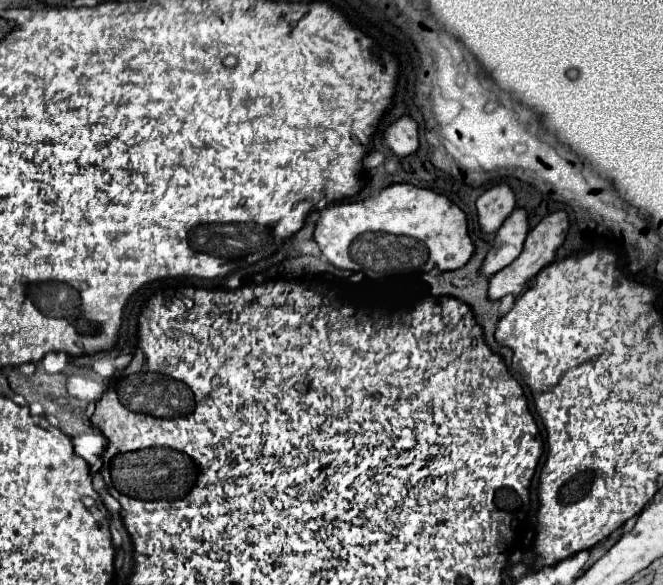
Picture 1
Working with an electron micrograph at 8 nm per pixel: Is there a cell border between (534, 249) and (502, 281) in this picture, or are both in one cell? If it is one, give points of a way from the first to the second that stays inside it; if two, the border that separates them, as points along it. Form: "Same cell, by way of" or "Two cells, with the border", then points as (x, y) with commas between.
Same cell, by way of (520, 271)

